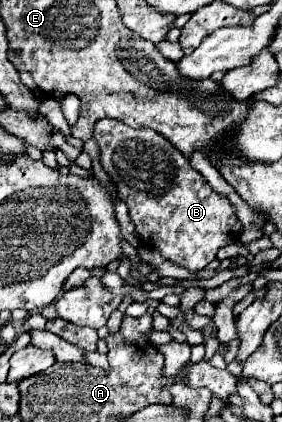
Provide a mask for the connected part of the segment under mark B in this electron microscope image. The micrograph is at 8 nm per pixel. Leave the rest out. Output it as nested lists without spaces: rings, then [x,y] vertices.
[[[99,119],[93,127],[93,139],[101,149],[103,169],[115,183],[119,199],[129,207],[141,243],[157,249],[163,259],[199,271],[215,259],[221,247],[239,239],[243,225],[229,199],[215,193],[205,177],[189,165],[189,159],[175,151],[163,135],[127,127],[117,119]]]

